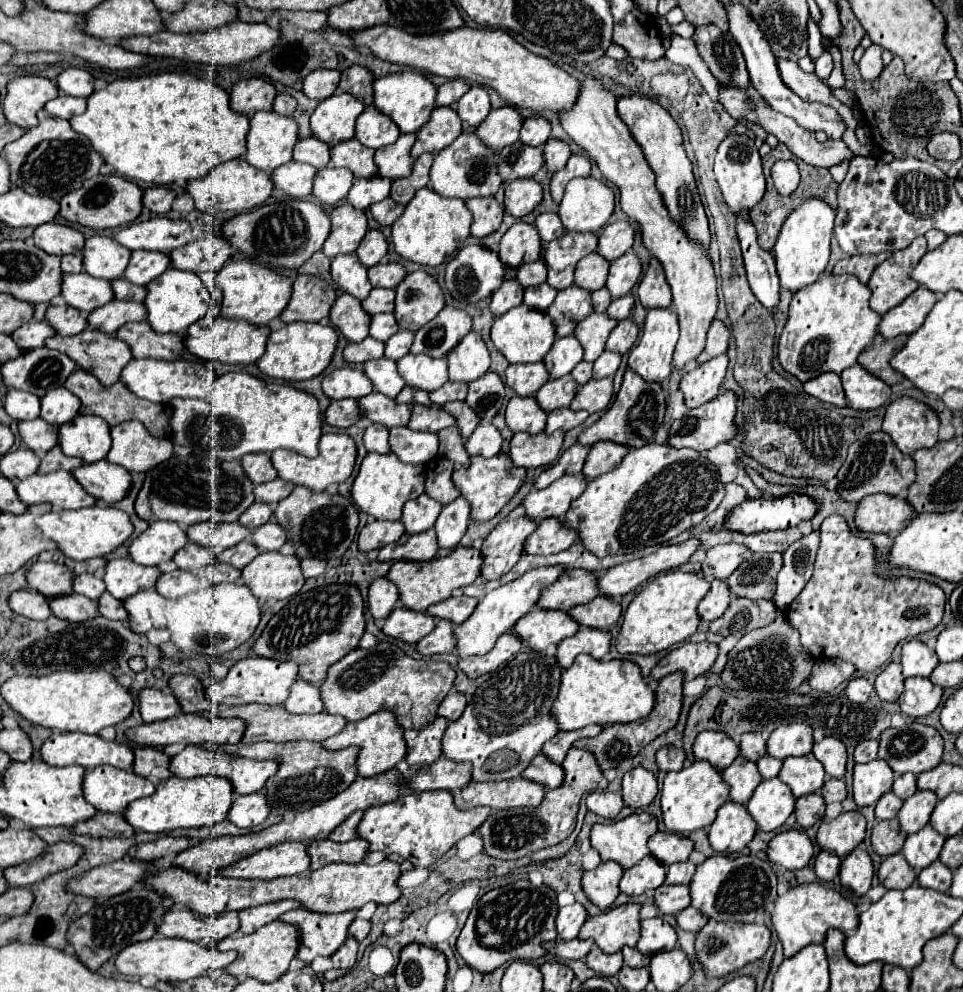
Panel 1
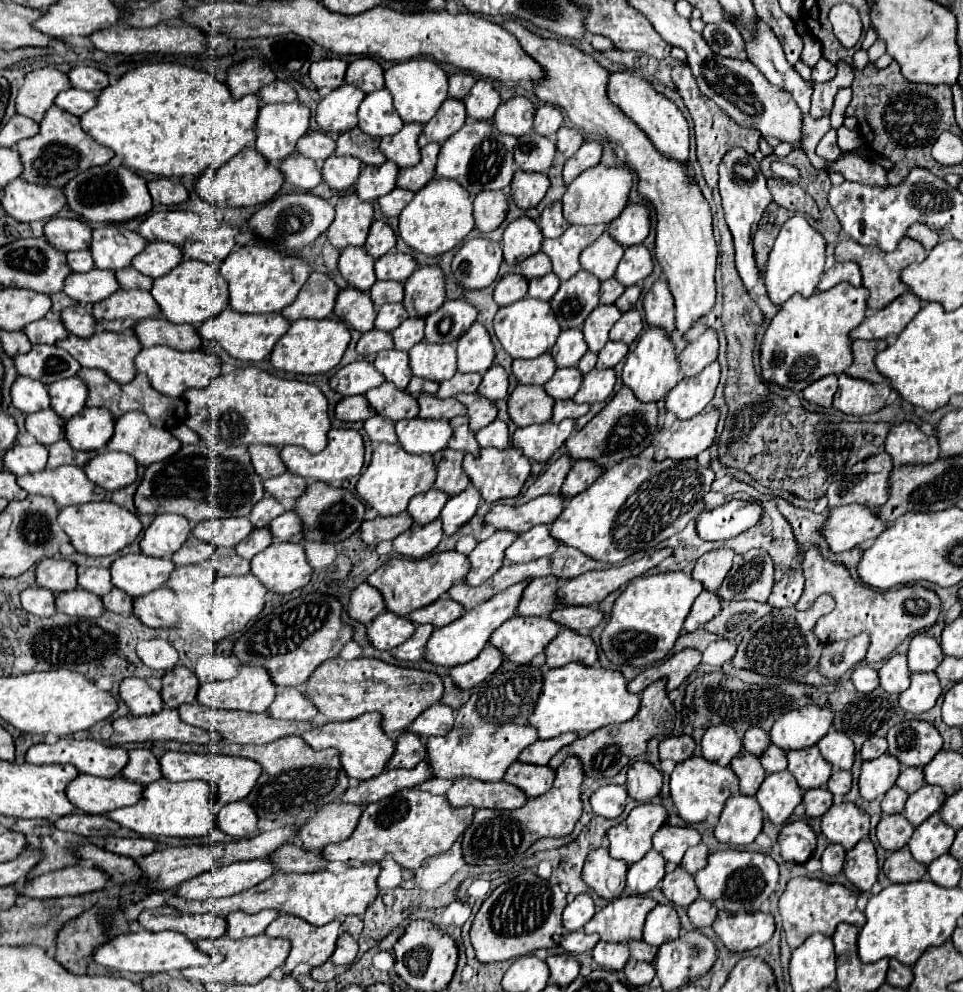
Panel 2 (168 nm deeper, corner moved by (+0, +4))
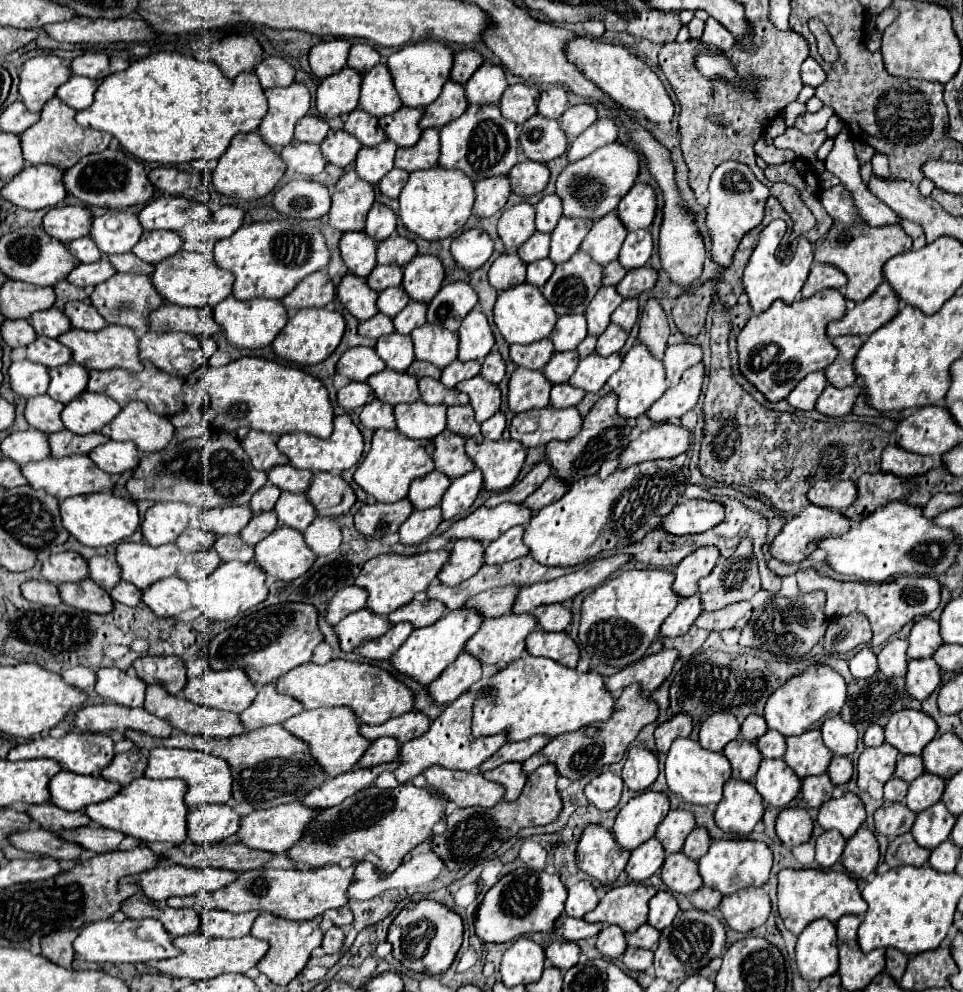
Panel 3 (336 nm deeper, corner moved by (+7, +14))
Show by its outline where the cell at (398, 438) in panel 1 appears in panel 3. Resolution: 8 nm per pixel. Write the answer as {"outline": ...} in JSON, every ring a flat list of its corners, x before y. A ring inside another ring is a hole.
{"outline":[[421,400,411,402,411,404,397,404,395,406,395,420,397,420,397,430,405,434,407,438,413,440,431,440,437,434,445,430,445,406,443,404,425,404]]}

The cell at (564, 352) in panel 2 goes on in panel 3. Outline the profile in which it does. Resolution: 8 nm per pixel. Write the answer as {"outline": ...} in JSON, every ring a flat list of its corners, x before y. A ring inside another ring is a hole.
{"outline":[[583,314,559,318,555,324,555,332,551,332,551,340,557,352,575,350,585,336,587,336,587,322]]}

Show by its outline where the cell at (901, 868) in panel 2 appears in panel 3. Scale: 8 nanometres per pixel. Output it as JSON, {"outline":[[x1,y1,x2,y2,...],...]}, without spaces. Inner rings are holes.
{"outline":[[911,832,907,834,901,834,897,836,889,848,887,848,887,854,885,854,885,862,891,866,891,868,897,868,897,866,905,866,905,864,911,864,911,866,923,866,931,856,931,850,919,846,915,842,915,838,911,836]]}

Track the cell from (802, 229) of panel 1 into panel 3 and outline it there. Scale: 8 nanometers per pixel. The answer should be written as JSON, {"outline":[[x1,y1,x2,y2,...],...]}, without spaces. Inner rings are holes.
{"outline":[[773,220,759,236,759,242,745,266,743,272,743,288,745,294,749,298,749,304,753,308,753,314,761,314,765,312,775,300,781,300,785,304,793,304,795,300,799,300,801,288,809,276,809,268,813,262,813,250,811,244,807,240,797,242,795,254,791,254,789,258,777,260,777,250,781,246,781,240,785,236,785,222,783,220]]}

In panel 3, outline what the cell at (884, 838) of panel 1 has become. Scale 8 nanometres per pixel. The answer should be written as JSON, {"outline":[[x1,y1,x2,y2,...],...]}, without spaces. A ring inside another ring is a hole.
{"outline":[[895,802,895,804,883,806,875,812,875,830,877,830,877,834,883,834,891,840,891,838,897,838,897,836,909,832,915,818,917,818,917,814,911,812,907,808,907,804]]}

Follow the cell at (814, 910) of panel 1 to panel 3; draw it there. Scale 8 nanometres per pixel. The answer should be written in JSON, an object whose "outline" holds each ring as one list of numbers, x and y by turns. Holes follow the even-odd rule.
{"outline":[[781,870,779,872,779,916,783,918,787,930,793,934,803,932,807,924,817,918,827,918,837,922,845,914,865,914,867,902,857,890,857,882,845,872,823,872,823,870]]}

